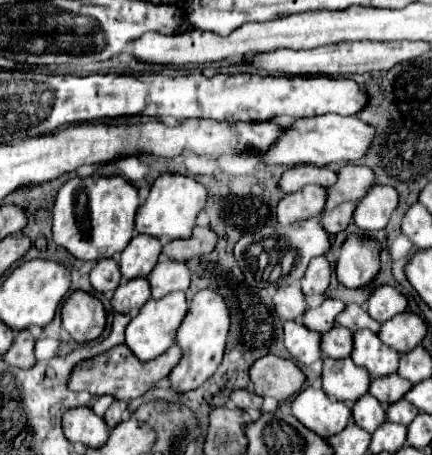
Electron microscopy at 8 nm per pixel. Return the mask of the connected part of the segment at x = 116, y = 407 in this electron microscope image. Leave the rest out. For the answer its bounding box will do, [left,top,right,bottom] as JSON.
[104,400,126,430]

